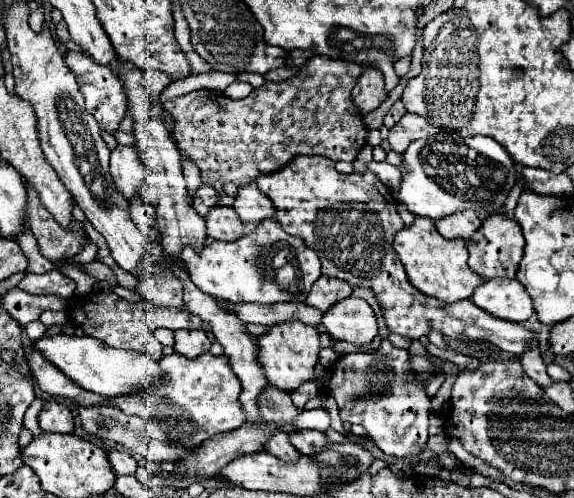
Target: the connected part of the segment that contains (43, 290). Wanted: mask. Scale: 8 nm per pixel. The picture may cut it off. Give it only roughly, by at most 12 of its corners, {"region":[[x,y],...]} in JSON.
{"region":[[60,270],[26,274],[18,288],[36,296],[70,298],[76,282]]}

